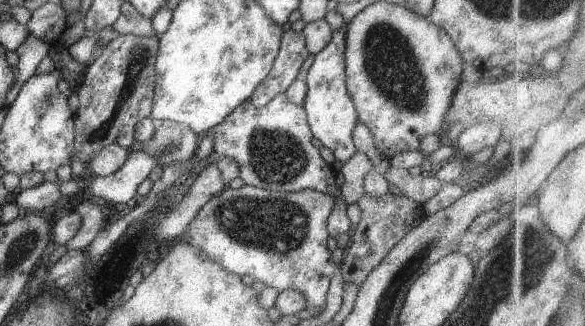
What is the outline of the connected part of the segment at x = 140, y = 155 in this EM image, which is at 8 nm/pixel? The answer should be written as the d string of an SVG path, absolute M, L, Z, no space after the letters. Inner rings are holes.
M143 150L132 152L117 172L106 177L93 177L87 192L95 198L105 198L113 205L129 204L131 198L136 198L139 184L149 176L157 164L160 164L158 160Z

